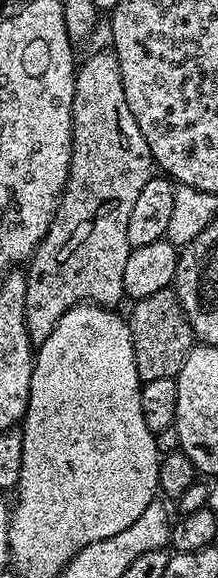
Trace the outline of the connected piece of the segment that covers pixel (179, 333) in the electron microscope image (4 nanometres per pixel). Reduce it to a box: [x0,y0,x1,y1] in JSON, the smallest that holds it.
[127,289,194,383]

